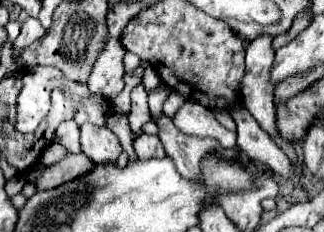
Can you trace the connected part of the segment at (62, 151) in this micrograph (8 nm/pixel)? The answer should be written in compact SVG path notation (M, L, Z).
M50 144L50 146L44 148L40 160L42 160L44 164L54 164L54 162L62 160L64 156L66 156L66 148L64 148L64 146L60 146L60 144Z

